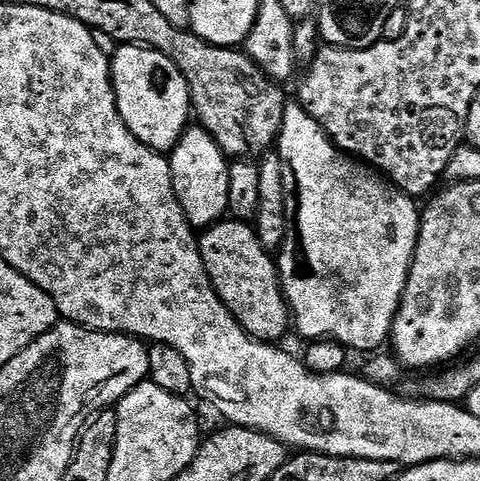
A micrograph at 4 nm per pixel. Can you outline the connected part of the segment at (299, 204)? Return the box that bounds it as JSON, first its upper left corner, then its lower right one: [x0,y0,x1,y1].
[275,101,421,352]

